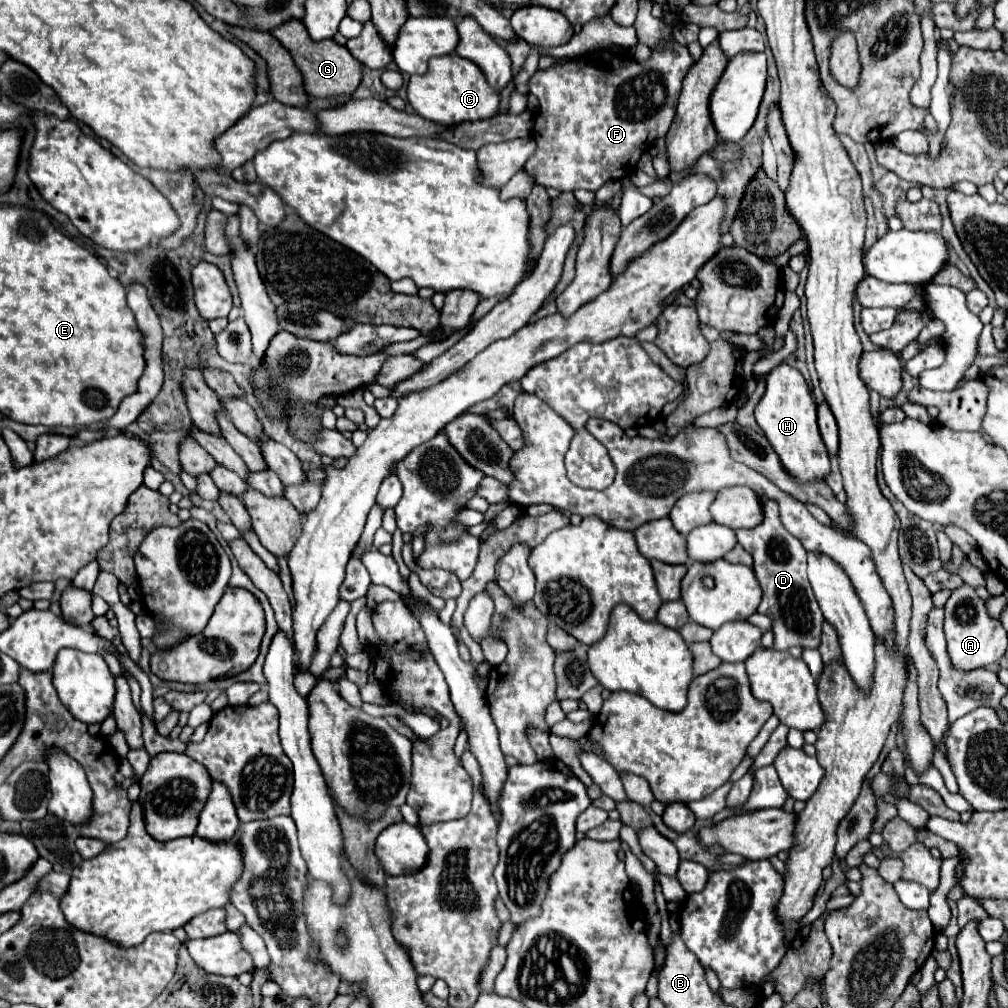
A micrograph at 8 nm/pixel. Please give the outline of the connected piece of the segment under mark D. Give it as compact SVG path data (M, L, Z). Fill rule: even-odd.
M768 500L764 504L764 520L752 530L736 530L738 544L752 554L754 574L762 586L762 602L758 606L760 614L766 614L772 620L774 632L774 650L788 650L792 646L800 648L818 648L822 634L822 610L814 598L812 586L806 578L806 550L802 542L788 534L780 522L778 502Z

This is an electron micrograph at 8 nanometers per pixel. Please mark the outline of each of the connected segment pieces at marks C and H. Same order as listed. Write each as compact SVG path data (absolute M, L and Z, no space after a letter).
M452 56L432 58L428 64L428 72L422 76L412 76L408 82L408 102L422 118L440 124L452 126L466 120L486 120L498 112L500 94L492 90L484 72L470 60Z
M780 362L766 374L766 392L756 404L756 422L766 434L768 442L780 456L784 468L800 482L812 482L826 478L830 472L830 456L820 438L816 424L816 402L814 396L800 374L786 362Z

